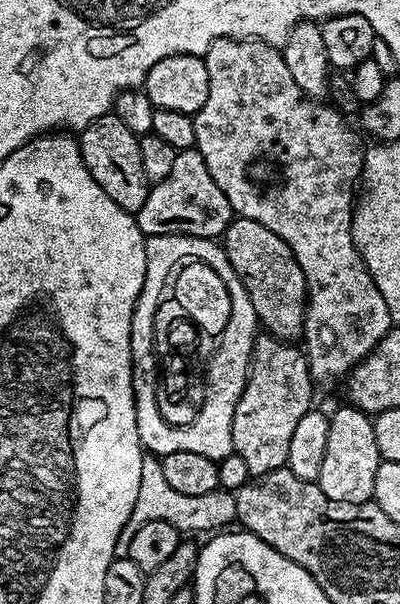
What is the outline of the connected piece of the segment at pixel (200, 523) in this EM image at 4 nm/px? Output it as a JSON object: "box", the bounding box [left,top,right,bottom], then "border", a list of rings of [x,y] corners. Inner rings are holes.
{"box":[116,454,236,551],"border":[[[145,454],[142,458],[141,481],[137,502],[134,510],[131,511],[130,519],[118,536],[116,551],[127,551],[130,543],[133,542],[134,534],[137,534],[137,530],[145,525],[146,522],[151,521],[168,522],[180,534],[205,532],[207,530],[209,530],[208,532],[215,532],[232,525],[236,521],[236,498],[232,491],[222,488],[215,489],[209,494],[201,495],[178,493],[166,481],[162,461],[156,456]]]}

